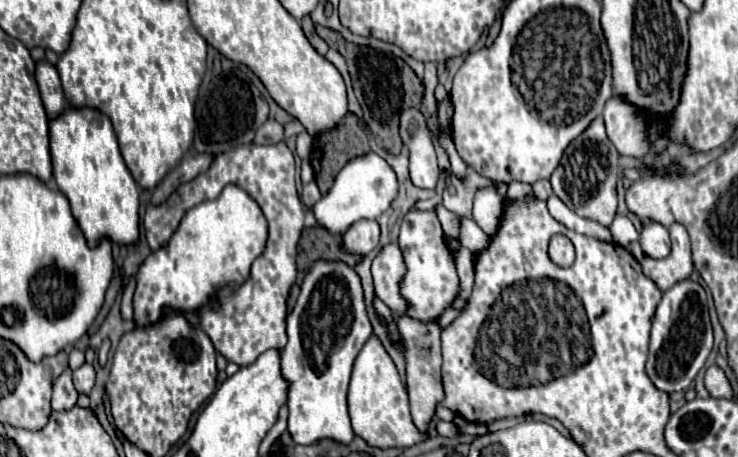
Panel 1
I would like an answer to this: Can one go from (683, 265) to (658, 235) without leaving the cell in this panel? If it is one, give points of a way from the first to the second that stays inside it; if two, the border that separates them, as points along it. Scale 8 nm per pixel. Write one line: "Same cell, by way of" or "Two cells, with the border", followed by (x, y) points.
Two cells, with the border (645, 256), (651, 257), (652, 259), (663, 259), (670, 255), (671, 237), (668, 228)

